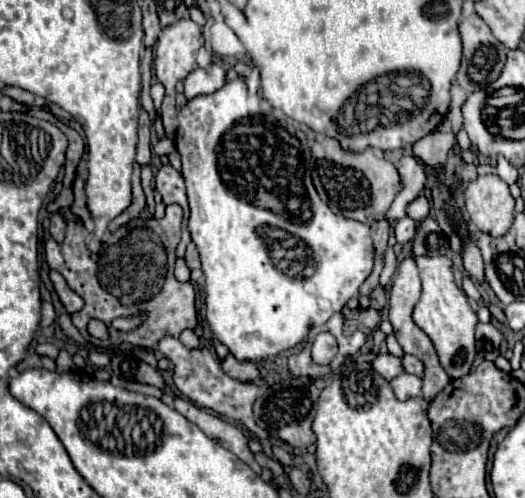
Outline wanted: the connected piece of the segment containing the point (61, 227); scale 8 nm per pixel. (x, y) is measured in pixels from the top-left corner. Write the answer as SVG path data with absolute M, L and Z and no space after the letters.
M54 214L50 220L50 234L56 242L64 240L64 232L66 232L66 222L62 218L62 214Z

